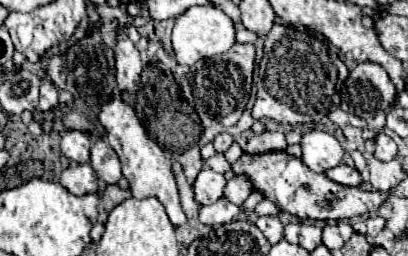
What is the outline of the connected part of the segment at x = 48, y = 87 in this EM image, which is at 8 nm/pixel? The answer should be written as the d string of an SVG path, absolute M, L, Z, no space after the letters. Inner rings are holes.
M43 82L39 92L39 110L51 110L57 106L57 88L53 82Z

